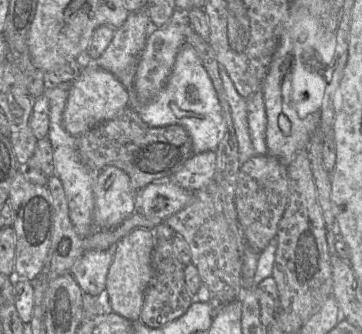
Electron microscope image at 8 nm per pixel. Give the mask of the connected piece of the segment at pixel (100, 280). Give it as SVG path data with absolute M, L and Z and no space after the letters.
M115 248L86 252L71 268L71 274L84 293L98 296L106 291L107 276Z

